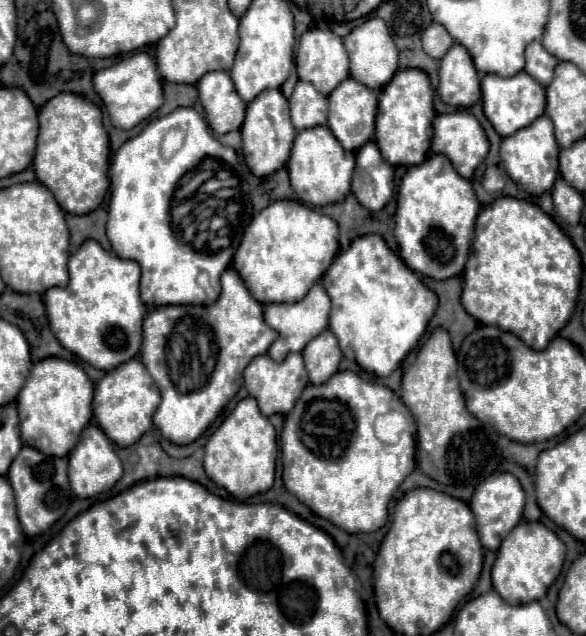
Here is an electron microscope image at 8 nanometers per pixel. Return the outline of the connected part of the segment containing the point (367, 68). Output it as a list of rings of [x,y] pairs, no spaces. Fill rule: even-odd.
[[[373,16],[367,22],[363,22],[361,26],[357,26],[355,30],[351,30],[351,34],[343,38],[343,44],[349,54],[351,78],[355,78],[357,82],[363,82],[365,86],[371,86],[371,90],[375,90],[375,92],[381,90],[397,72],[399,52],[397,52],[393,40],[389,36],[389,30],[381,18]]]

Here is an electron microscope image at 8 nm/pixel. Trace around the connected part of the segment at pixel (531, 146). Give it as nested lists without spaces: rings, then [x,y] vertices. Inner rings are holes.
[[[547,114],[539,116],[531,126],[515,132],[513,136],[503,138],[499,154],[501,154],[501,160],[503,160],[505,172],[527,194],[543,194],[543,192],[551,190],[551,186],[555,184],[555,178],[559,176],[559,170],[557,170],[559,168],[557,166],[559,146],[555,142],[553,126],[551,126],[551,120],[547,118]]]

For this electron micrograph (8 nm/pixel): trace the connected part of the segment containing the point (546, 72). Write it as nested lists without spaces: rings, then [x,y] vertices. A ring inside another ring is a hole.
[[[539,40],[531,42],[525,48],[525,72],[531,74],[543,86],[547,86],[551,82],[557,62],[559,60],[553,54],[549,54]]]

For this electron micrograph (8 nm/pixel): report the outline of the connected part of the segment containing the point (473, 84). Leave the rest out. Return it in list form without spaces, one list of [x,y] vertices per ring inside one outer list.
[[[455,44],[441,58],[437,92],[445,104],[455,108],[469,108],[481,100],[479,74],[465,46]]]

